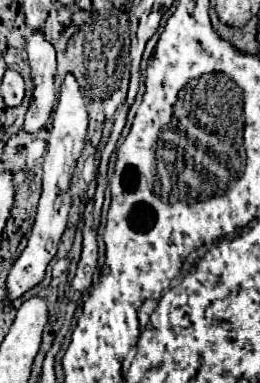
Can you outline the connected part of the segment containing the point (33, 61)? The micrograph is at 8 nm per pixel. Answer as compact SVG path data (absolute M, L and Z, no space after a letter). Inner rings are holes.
M40 31L28 37L26 51L28 51L28 65L32 69L34 97L26 111L24 131L36 133L48 123L54 109L54 101L56 101L56 85L54 85L56 51L52 43L48 43Z

